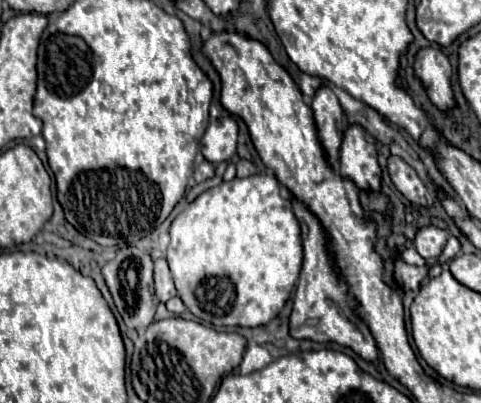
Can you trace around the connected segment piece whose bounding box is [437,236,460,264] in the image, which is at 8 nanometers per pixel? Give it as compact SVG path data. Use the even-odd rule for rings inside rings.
M451 236L448 239L447 244L445 245L445 248L443 249L443 252L441 256L438 258L437 262L439 264L442 264L454 258L459 252L459 250L460 250L460 242L458 241L457 238L455 238L454 236Z

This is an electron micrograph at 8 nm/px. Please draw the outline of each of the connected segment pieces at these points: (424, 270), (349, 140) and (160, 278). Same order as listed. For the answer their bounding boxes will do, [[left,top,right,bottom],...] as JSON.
[[394,257,430,291],[339,124,381,192],[155,258,177,302]]

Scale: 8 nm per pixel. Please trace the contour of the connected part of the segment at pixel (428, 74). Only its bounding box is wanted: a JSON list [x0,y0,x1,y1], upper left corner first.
[415,48,455,112]

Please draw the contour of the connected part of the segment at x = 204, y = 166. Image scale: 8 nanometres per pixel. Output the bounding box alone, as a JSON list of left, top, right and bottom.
[195,162,215,182]

